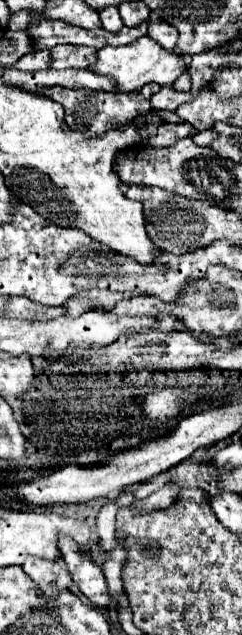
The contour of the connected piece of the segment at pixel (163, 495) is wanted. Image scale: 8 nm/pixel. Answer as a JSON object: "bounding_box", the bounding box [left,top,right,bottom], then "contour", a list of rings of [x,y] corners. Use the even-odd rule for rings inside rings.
{"bounding_box":[133,484,181,512],"contour":[[[169,484],[169,486],[165,486],[163,490],[159,490],[159,492],[151,494],[149,498],[145,498],[145,500],[135,500],[133,506],[139,508],[141,512],[157,510],[157,508],[167,508],[167,506],[171,506],[171,504],[175,502],[179,490],[181,490],[181,486],[177,486],[177,484]]]}

